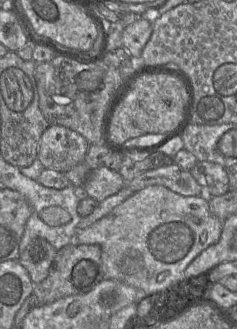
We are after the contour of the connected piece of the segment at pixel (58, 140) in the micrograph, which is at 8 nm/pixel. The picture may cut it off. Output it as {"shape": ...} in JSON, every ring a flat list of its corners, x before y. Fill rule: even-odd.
{"shape":[[49,125,41,136,37,159,46,169,66,173,85,161,89,145,78,132,60,125]]}

